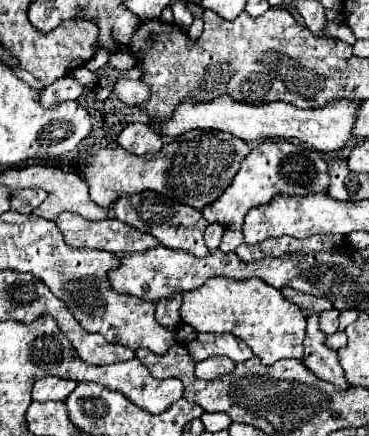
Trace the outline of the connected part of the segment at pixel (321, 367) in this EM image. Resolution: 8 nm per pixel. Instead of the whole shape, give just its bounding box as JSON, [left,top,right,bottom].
[303,316,349,392]

